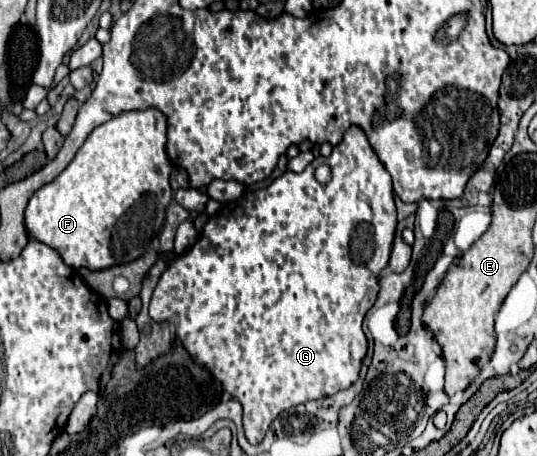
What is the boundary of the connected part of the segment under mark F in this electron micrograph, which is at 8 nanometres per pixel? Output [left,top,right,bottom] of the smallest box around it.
[25,107,171,271]

